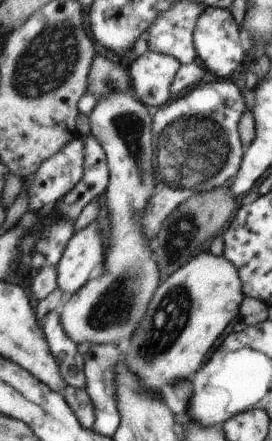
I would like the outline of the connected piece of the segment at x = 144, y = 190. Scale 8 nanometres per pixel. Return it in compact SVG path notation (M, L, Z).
M111 93L103 99L97 100L97 105L91 119L91 133L95 136L95 141L102 147L105 153L105 161L108 169L108 182L104 191L105 209L109 213L109 239L107 239L107 251L98 271L90 280L71 297L66 305L60 309L61 323L69 339L75 343L115 343L129 341L131 335L135 335L135 329L139 327L139 321L143 319L143 313L150 306L153 289L157 289L157 271L159 265L155 263L155 253L152 242L154 239L145 241L143 229L139 225L141 215L147 211L147 203L151 201L153 195L153 167L151 167L151 133L149 133L149 123L151 117L137 99L127 93Z

